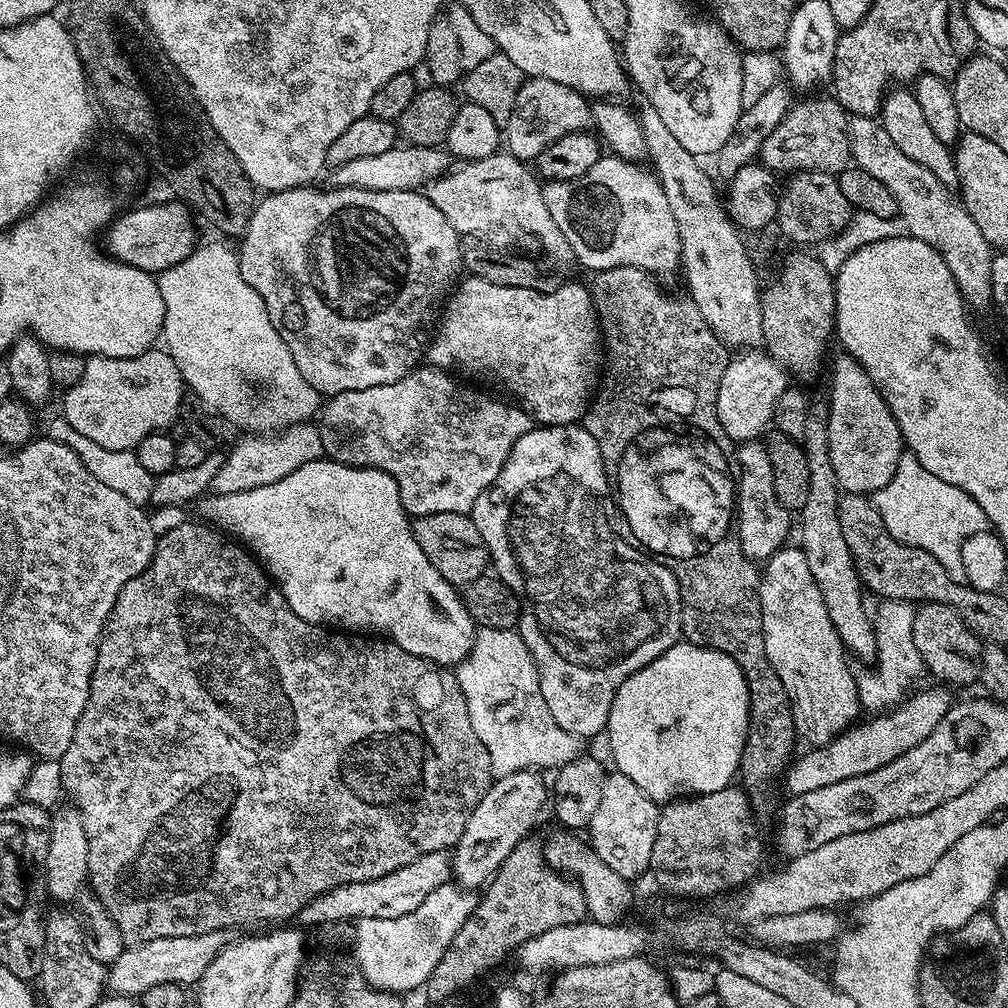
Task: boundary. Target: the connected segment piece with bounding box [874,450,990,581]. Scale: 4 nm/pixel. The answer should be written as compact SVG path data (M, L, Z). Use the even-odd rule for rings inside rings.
M907 450L898 458L898 470L894 478L890 478L882 490L875 492L874 503L887 520L894 538L934 554L934 558L948 568L950 578L958 581L965 579L962 538L989 531L990 528L986 514L982 514L982 506L978 506L978 502L974 502L966 490L958 490L958 486L942 482L938 474L930 474L930 470L926 470L926 466L922 466L922 462L918 462L918 458Z

